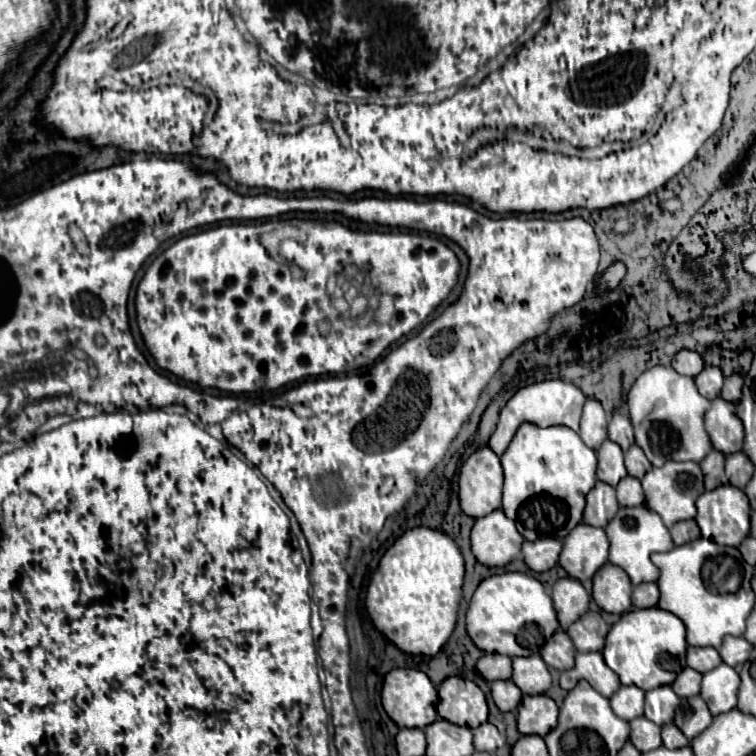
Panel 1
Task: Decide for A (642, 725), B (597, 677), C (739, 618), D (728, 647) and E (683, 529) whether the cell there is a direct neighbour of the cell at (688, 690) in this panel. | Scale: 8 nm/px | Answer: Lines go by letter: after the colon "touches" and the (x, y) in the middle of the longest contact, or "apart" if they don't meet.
A: apart
B: apart
C: apart
D: apart
E: apart

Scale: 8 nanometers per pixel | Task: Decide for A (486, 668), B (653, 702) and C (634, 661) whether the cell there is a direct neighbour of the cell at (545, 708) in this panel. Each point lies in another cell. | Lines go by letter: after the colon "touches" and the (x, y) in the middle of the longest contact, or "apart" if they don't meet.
A: apart
B: apart
C: apart

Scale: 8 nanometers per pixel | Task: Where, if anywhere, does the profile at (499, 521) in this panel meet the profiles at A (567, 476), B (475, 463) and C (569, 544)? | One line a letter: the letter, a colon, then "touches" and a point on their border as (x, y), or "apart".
A: touches (514, 523)
B: touches (489, 513)
C: apart

